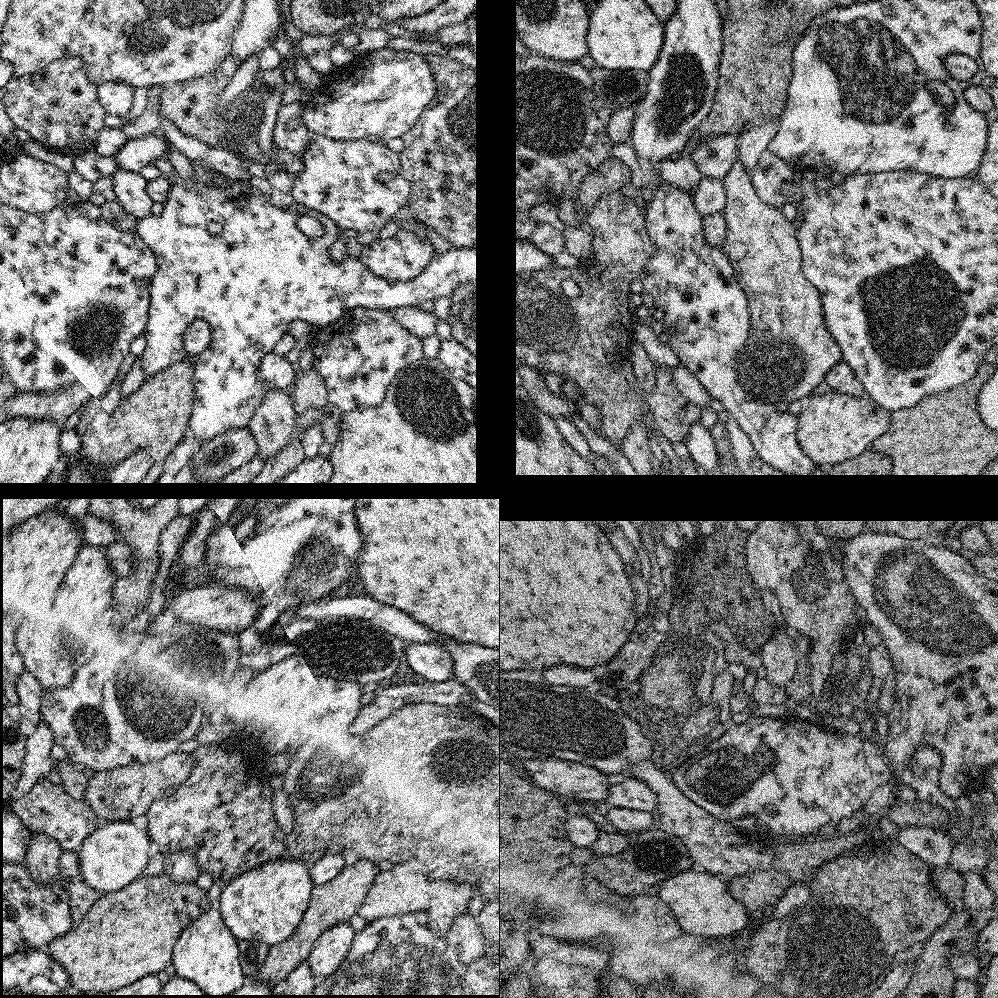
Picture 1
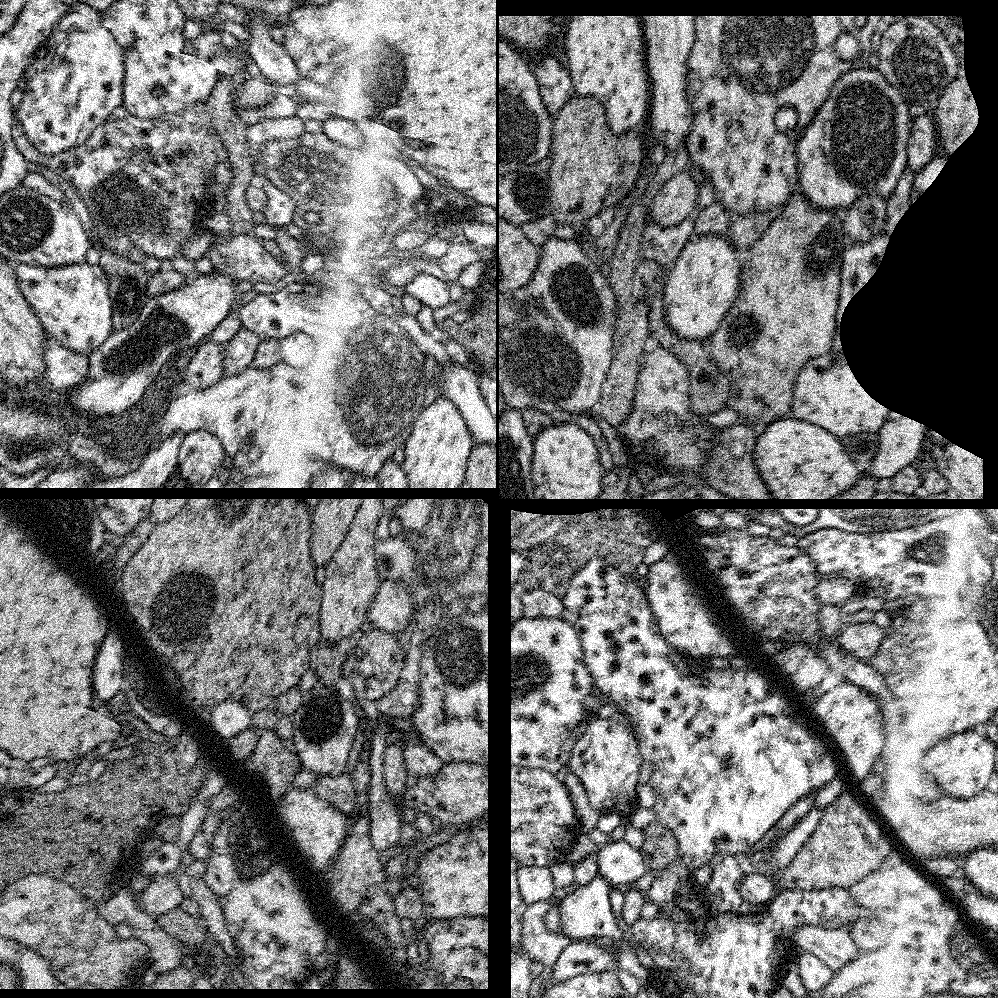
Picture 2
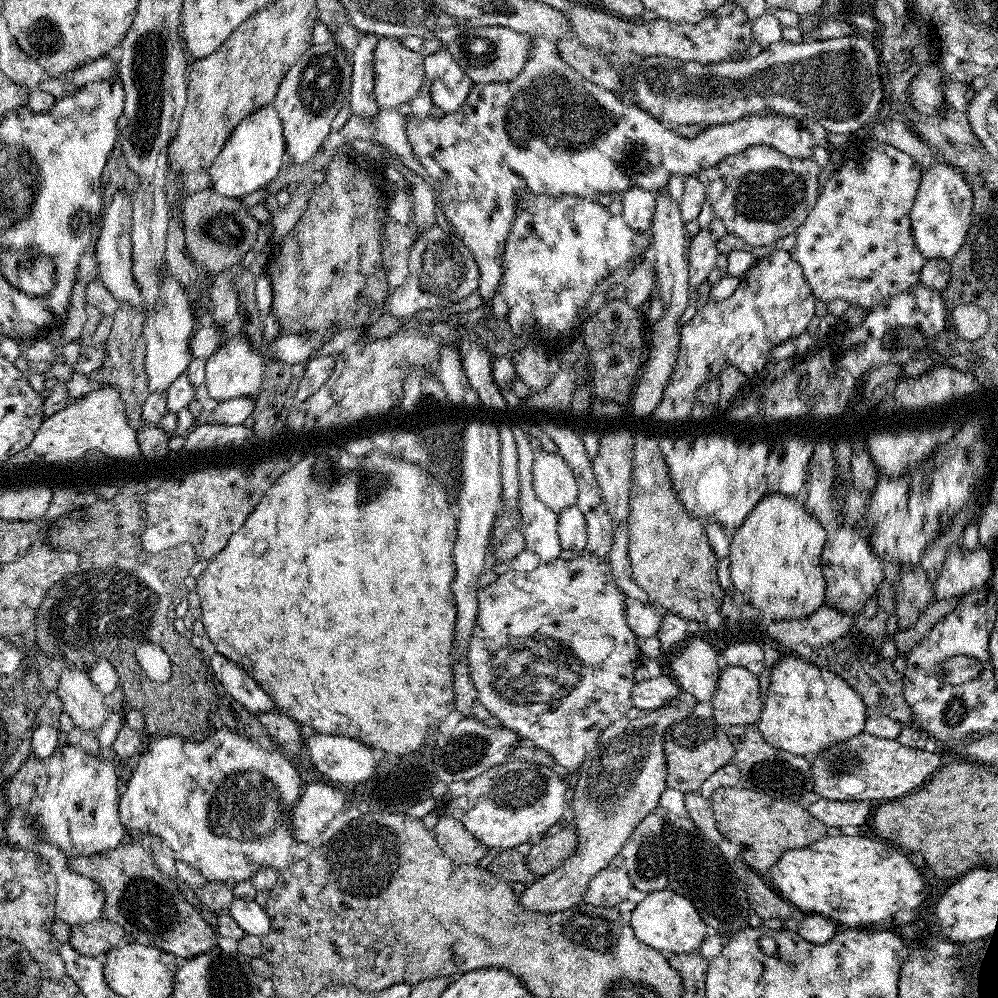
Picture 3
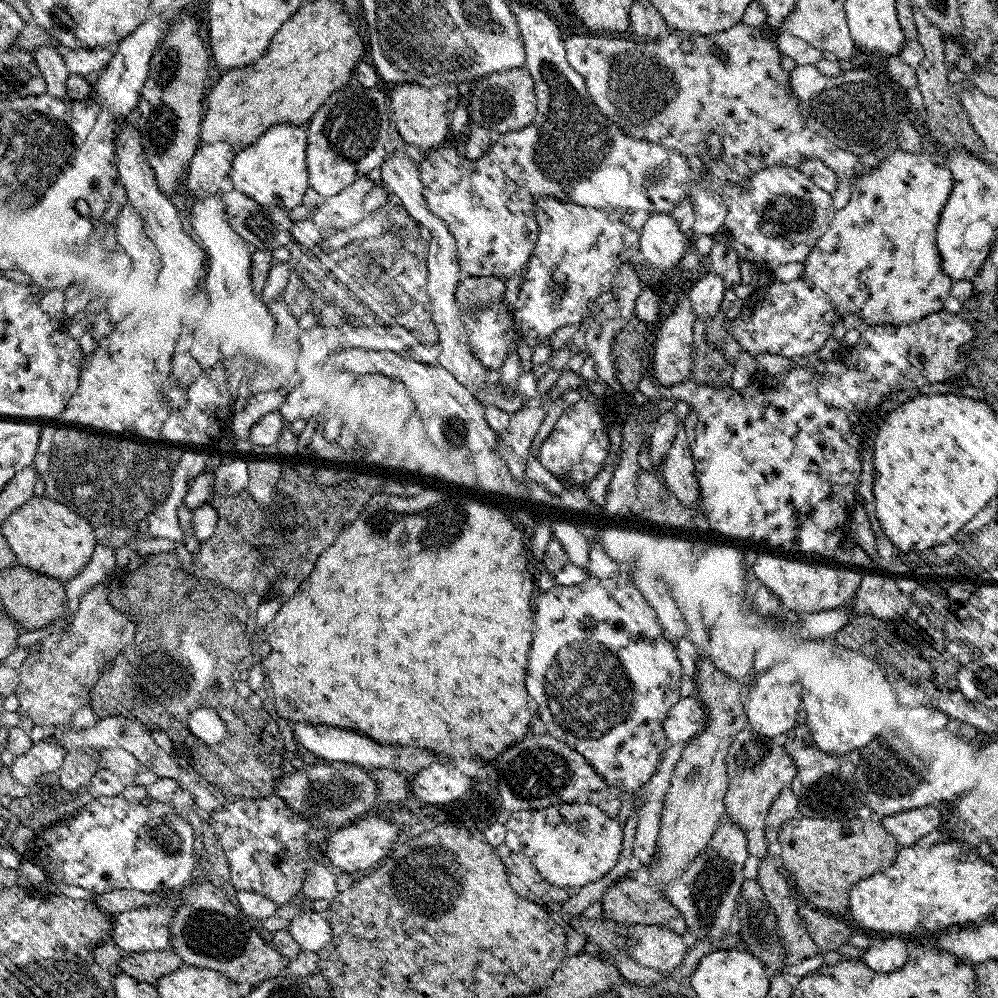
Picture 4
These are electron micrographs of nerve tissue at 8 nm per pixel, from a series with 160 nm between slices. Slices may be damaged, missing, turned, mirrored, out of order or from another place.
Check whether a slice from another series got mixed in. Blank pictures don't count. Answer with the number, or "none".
none

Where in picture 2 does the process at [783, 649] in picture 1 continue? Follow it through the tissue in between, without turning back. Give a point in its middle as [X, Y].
[164, 896]

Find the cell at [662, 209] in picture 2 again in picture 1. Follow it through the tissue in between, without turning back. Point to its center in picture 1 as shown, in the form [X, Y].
[40, 863]

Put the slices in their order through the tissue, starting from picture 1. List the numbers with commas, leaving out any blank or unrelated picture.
1, 2, 4, 3

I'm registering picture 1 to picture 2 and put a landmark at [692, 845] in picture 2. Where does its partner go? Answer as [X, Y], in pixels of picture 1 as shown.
[138, 258]

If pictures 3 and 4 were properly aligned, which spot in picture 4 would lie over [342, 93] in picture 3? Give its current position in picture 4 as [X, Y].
[370, 138]

